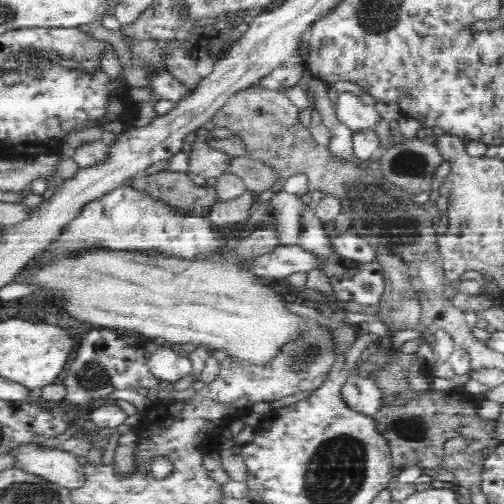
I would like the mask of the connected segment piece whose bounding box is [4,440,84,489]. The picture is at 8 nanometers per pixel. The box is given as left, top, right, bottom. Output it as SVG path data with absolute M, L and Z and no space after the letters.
M30 440L4 453L13 459L12 468L64 488L76 488L84 481L83 465L78 456L60 446L46 448L42 443Z

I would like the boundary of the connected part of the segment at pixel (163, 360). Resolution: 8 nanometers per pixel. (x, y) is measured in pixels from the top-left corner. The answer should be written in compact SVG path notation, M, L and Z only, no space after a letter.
M160 348L152 354L147 365L152 374L160 380L175 382L193 372L193 362L190 357L182 357L176 352L176 348Z

